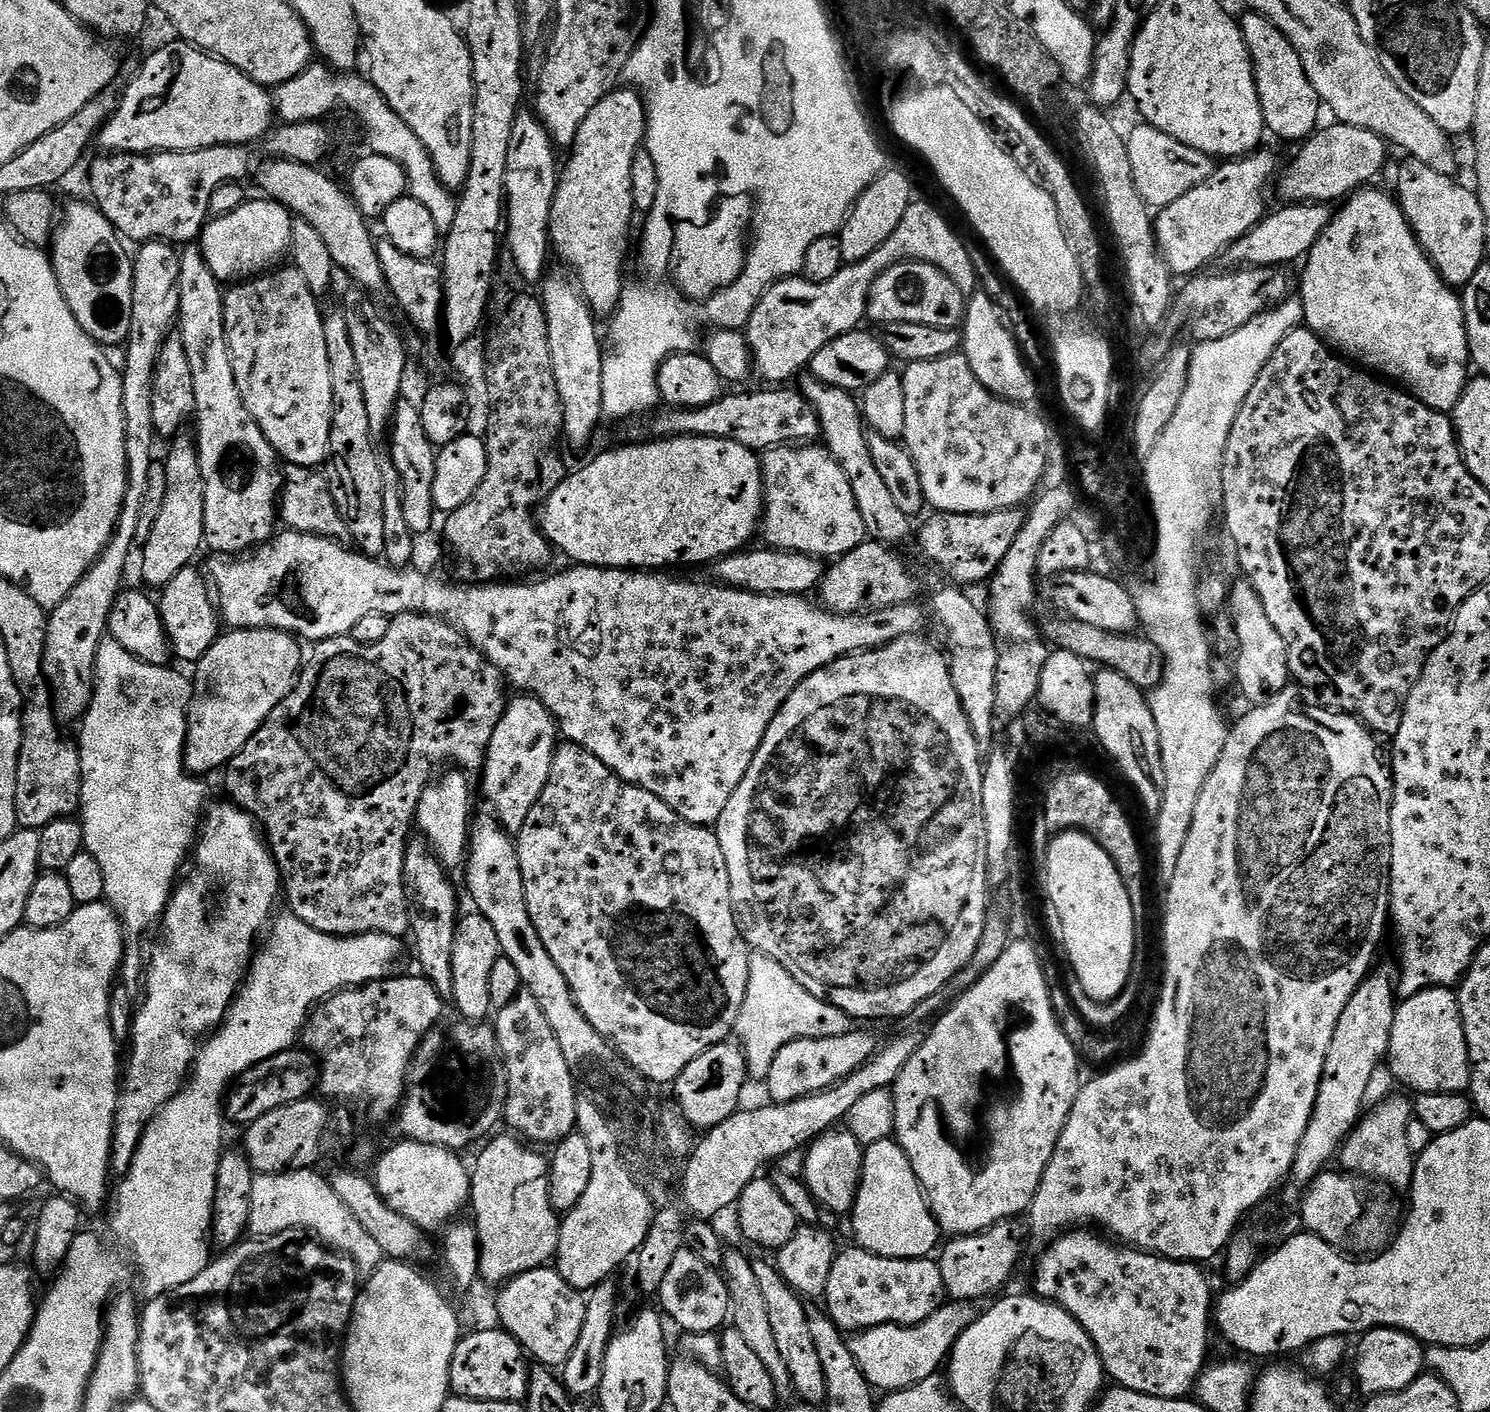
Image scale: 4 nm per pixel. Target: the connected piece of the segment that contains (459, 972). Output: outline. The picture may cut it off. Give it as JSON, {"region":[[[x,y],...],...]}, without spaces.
{"region":[[[479,914],[465,915],[459,921],[454,944],[454,986],[452,987],[454,1001],[461,1012],[463,1019],[468,1022],[484,1022],[489,1019],[492,1008],[492,995],[494,989],[490,984],[491,975],[494,974],[496,963],[502,958],[498,934],[490,922]]]}

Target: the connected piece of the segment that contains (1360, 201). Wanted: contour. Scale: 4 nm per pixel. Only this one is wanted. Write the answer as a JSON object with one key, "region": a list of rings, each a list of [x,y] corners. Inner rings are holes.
{"region":[[[1368,186],[1347,197],[1342,204],[1344,209],[1333,215],[1326,230],[1318,238],[1318,242],[1309,250],[1306,263],[1303,265],[1303,267],[1305,266],[1304,281],[1301,282],[1300,292],[1298,292],[1298,299],[1304,304],[1304,324],[1311,328],[1325,344],[1331,346],[1337,353],[1343,354],[1349,361],[1395,382],[1401,389],[1407,390],[1416,399],[1421,400],[1427,408],[1448,414],[1455,408],[1458,398],[1462,398],[1464,387],[1470,379],[1470,357],[1466,322],[1464,321],[1464,306],[1461,297],[1449,285],[1445,284],[1436,267],[1428,259],[1428,255],[1420,247],[1420,243],[1416,241],[1416,236],[1408,225],[1408,219],[1405,218],[1399,203],[1391,195],[1389,196],[1384,192],[1379,192],[1376,186]]]}

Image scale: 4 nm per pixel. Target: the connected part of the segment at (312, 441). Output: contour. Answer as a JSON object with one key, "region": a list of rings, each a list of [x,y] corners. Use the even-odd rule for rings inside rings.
{"region":[[[294,266],[287,267],[229,287],[224,294],[224,329],[234,366],[234,380],[238,382],[246,410],[250,410],[254,422],[258,422],[281,461],[289,460],[300,470],[316,470],[328,459],[334,406],[330,357],[326,354],[325,313],[320,312],[321,301],[310,290],[306,278],[302,278]]]}

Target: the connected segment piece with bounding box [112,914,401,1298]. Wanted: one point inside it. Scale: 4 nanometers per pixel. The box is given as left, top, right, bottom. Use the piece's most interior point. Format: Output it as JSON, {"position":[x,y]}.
{"position":[164,1214]}

